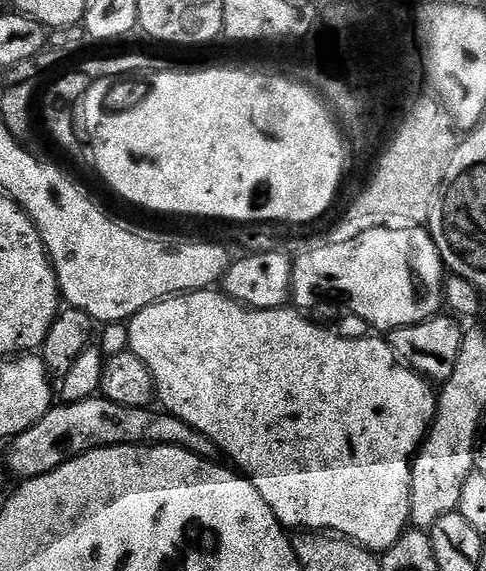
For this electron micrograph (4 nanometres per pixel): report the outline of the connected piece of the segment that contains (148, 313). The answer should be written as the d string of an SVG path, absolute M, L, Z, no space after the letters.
M207 289L205 291L191 291L185 295L175 295L168 299L161 299L158 303L148 305L144 309L140 309L140 313L136 313L128 321L130 328L130 345L129 350L133 351L134 355L144 363L147 369L150 370L154 378L154 386L156 388L156 399L164 408L166 414L180 417L180 421L184 421L188 425L192 425L192 429L196 429L204 437L208 437L214 442L215 448L219 452L222 451L235 463L233 466L245 478L249 479L251 485L260 493L260 497L264 497L264 501L268 505L268 509L272 509L272 513L278 518L279 523L287 529L301 529L306 533L333 533L343 539L350 539L354 543L358 543L361 547L366 547L369 551L375 553L384 553L392 545L396 545L399 539L410 523L410 465L415 455L418 454L418 448L422 445L422 440L425 439L427 431L430 430L430 423L434 420L434 409L436 406L436 391L427 380L423 379L418 372L407 367L401 359L390 347L389 342L382 337L374 337L378 339L341 339L338 335L333 335L330 331L321 331L314 323L309 323L306 317L303 317L297 310L294 309L279 309L276 311L251 311L248 307L243 307L241 303L234 302L228 298L221 290Z

